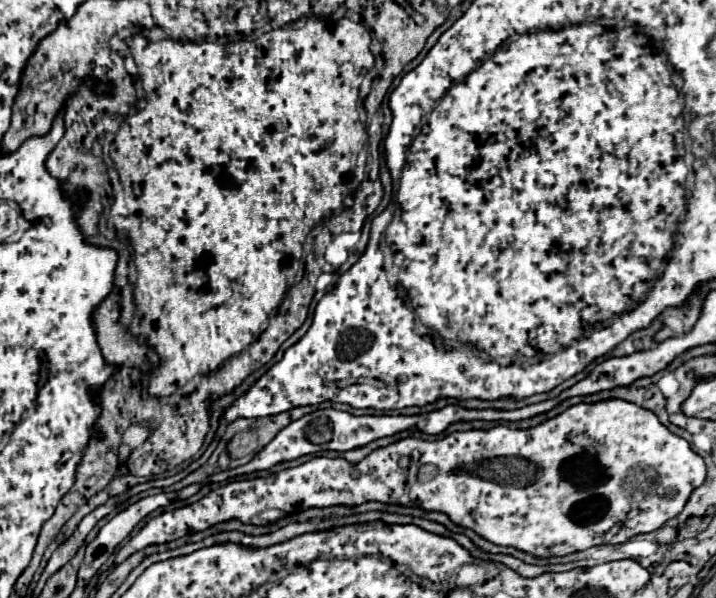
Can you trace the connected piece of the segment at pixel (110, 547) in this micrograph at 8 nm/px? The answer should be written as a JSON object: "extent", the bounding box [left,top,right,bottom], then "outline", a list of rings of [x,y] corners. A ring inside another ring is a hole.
{"extent":[79,494,165,582],"outline":[[[157,494],[157,496],[147,496],[135,504],[131,504],[129,508],[125,508],[123,512],[119,512],[115,518],[111,518],[103,528],[101,534],[97,534],[97,538],[87,544],[85,550],[85,558],[83,564],[79,568],[79,578],[89,582],[97,570],[105,564],[105,560],[113,554],[113,550],[131,534],[131,530],[153,510],[165,506],[165,494]]]}

